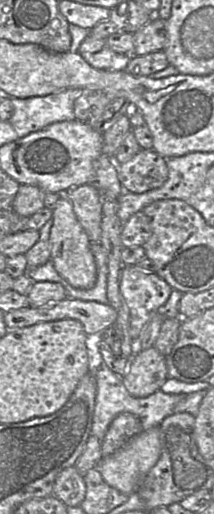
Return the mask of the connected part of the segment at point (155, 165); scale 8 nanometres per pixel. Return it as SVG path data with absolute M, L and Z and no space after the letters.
M142 149L128 162L116 165L124 192L141 194L157 189L169 174L166 158L154 149Z

